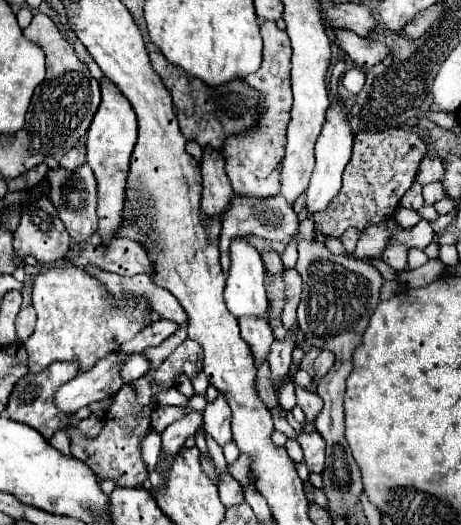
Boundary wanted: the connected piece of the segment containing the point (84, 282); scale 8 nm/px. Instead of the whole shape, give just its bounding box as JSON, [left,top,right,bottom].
[25,266,151,372]

